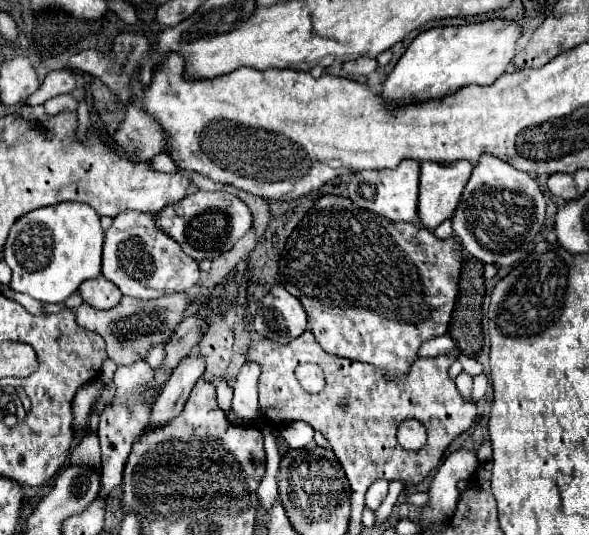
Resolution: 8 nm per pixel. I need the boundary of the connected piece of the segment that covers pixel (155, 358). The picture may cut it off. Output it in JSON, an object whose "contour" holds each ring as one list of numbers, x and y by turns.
{"contour":[[154,347,154,349,150,349,150,357,146,361,150,363,152,369,162,369,164,367,164,357,166,357,164,347]]}

